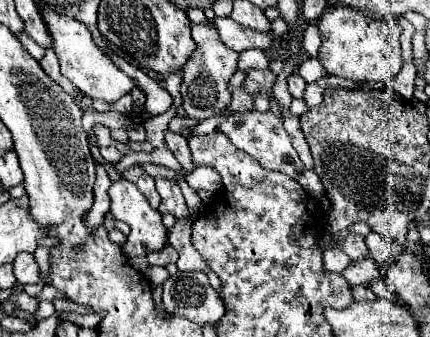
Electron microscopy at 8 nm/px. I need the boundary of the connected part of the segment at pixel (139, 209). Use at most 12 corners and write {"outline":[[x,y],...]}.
{"outline":[[127,180],[109,188],[115,220],[131,226],[123,252],[145,256],[167,244],[159,210]]}

